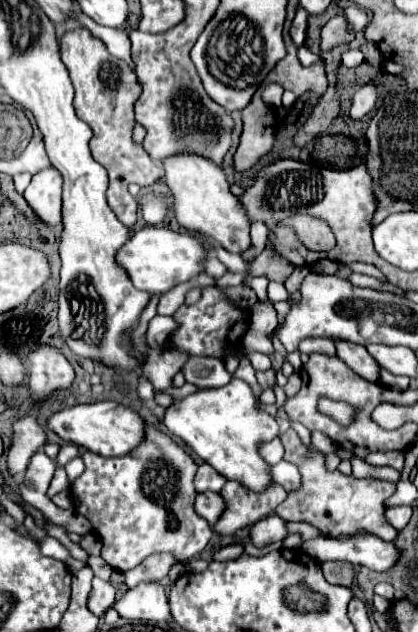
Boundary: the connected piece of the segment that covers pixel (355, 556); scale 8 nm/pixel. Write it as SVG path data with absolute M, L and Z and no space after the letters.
M374 535L370 537L352 537L348 541L340 541L334 537L318 537L302 543L302 551L316 559L324 561L348 561L352 565L364 565L372 571L388 571L400 559L400 551L394 543L382 541Z

